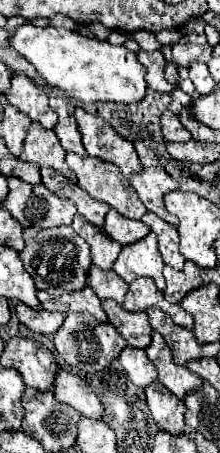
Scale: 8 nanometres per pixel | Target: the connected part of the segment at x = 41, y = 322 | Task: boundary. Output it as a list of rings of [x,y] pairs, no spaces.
[[[22,303],[16,305],[16,313],[20,323],[24,323],[30,331],[40,335],[52,335],[64,321],[64,313],[50,313],[50,311],[34,311]]]

